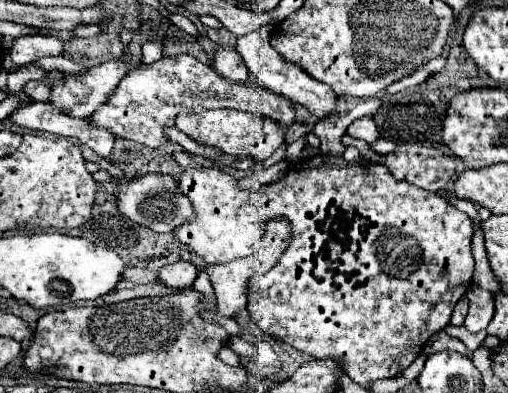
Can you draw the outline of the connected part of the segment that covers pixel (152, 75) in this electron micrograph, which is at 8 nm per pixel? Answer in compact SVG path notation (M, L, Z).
M174 56L174 58L160 58L152 66L138 66L128 76L124 76L118 84L118 92L110 96L106 104L102 104L94 116L88 120L94 126L106 128L112 134L134 140L142 146L158 148L168 142L164 134L164 126L174 126L178 114L186 112L204 112L206 108L234 108L252 112L254 116L268 116L276 120L276 124L284 124L284 128L292 126L294 108L292 102L280 94L270 90L260 90L252 82L248 84L232 84L216 74L208 64L192 56Z

